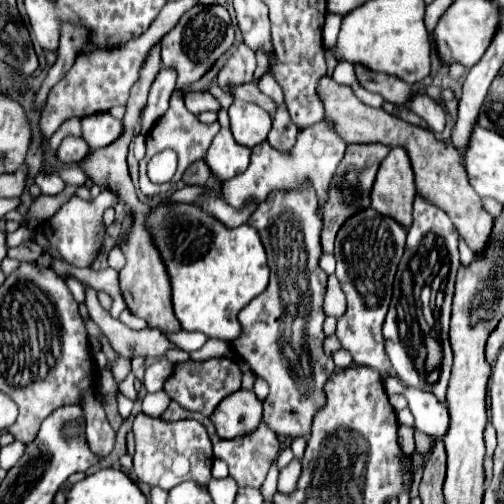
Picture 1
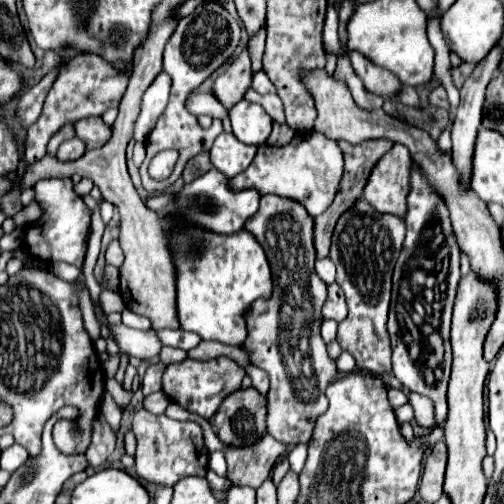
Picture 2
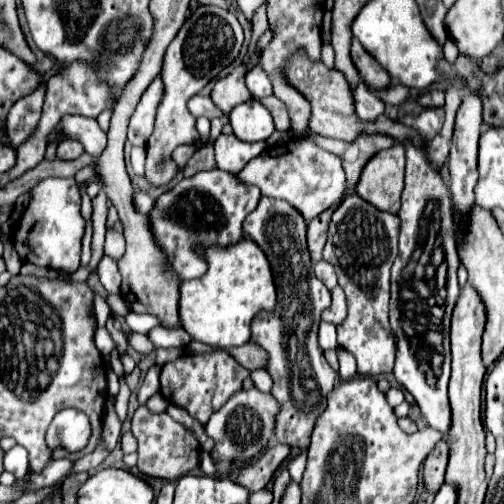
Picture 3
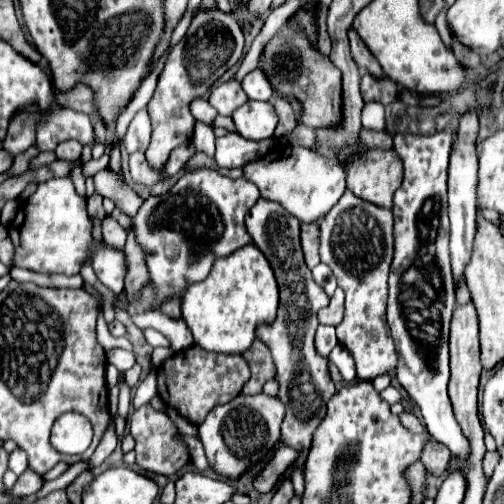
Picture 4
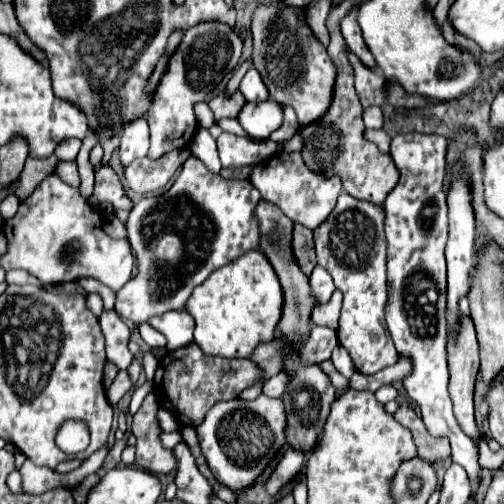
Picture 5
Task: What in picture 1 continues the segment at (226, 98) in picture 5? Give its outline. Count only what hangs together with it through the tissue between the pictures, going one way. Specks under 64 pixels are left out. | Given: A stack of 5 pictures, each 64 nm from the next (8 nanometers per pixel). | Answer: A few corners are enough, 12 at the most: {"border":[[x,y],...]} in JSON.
{"border":[[240,44],[218,72],[218,84],[228,92],[228,84],[250,82],[256,56]]}

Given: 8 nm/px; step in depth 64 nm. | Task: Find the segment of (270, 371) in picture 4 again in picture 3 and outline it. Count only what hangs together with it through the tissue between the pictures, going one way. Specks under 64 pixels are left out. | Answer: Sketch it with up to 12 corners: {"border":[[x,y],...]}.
{"border":[[250,342],[240,348],[226,348],[240,366],[264,368],[266,352]]}

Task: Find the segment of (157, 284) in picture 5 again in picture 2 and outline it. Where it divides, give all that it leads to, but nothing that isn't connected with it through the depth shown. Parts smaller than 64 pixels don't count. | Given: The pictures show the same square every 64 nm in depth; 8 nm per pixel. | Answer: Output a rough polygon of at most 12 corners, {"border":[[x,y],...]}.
{"border":[[216,168],[178,190],[170,208],[218,234],[258,210],[256,190],[230,192]]}

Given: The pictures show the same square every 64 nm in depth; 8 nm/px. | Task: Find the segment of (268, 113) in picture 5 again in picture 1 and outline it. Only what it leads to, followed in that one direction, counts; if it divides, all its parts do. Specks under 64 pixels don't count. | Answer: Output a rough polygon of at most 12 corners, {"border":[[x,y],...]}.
{"border":[[234,100],[228,114],[234,140],[246,148],[264,142],[272,116]]}

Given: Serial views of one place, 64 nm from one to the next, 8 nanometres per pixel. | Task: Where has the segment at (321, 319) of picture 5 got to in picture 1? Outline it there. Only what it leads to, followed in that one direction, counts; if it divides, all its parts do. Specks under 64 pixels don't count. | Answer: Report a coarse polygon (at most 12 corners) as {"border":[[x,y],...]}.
{"border":[[336,274],[328,276],[324,300],[326,316],[340,318],[346,298]]}

